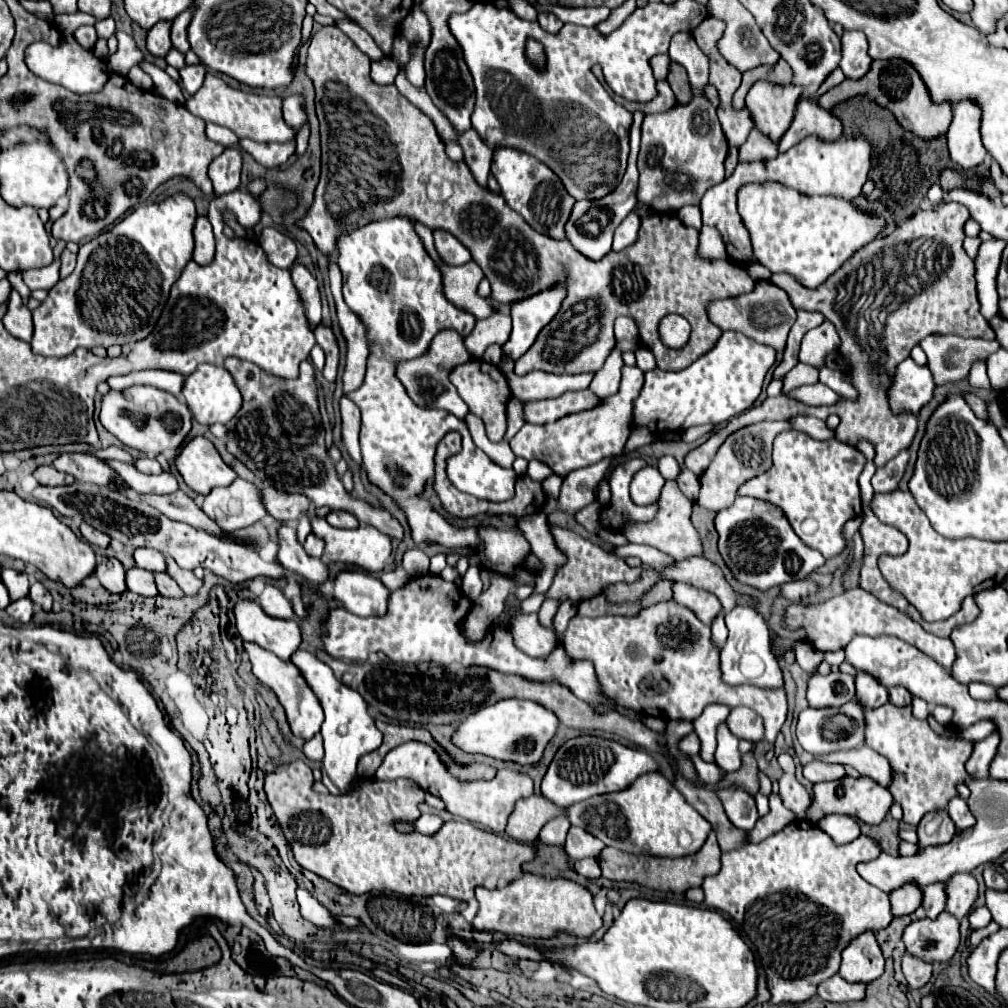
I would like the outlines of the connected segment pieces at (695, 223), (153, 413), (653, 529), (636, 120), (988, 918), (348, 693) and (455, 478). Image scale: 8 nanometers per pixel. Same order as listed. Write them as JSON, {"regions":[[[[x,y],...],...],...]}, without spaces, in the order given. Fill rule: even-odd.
{"regions":[[[[686,205],[678,210],[677,215],[685,225],[697,230],[700,230],[703,225],[701,210],[698,206]]],[[[135,385],[125,391],[109,391],[101,403],[99,415],[103,427],[113,433],[123,445],[141,449],[155,457],[167,449],[177,449],[191,429],[191,411],[175,395],[147,385]]],[[[667,481],[661,497],[659,497],[659,509],[655,513],[655,517],[647,523],[639,523],[639,521],[627,521],[621,529],[621,533],[627,537],[629,543],[643,543],[643,545],[651,545],[651,547],[661,547],[661,551],[669,553],[675,559],[685,559],[685,557],[693,557],[693,555],[701,555],[701,541],[697,531],[693,529],[689,515],[691,515],[691,507],[693,501],[689,501],[677,487],[675,481]]],[[[635,113],[633,115],[633,127],[631,127],[631,153],[629,153],[629,165],[625,171],[623,181],[619,183],[619,187],[605,195],[605,199],[597,199],[597,201],[577,201],[573,205],[571,217],[565,225],[565,239],[575,247],[575,251],[579,251],[581,255],[589,257],[589,259],[603,259],[609,251],[611,251],[611,241],[613,241],[613,233],[617,229],[617,225],[625,219],[625,215],[629,211],[635,209],[637,199],[635,199],[635,189],[637,189],[637,151],[639,151],[639,139],[641,139],[641,121],[643,115]]],[[[981,906],[971,915],[969,915],[969,923],[973,929],[981,929],[981,927],[987,926],[992,921],[992,915],[986,906]]],[[[298,649],[291,661],[299,667],[303,679],[313,689],[325,711],[325,721],[321,727],[321,735],[325,739],[323,767],[329,779],[341,789],[341,793],[347,793],[357,779],[357,761],[381,745],[381,731],[375,727],[375,721],[367,713],[367,703],[363,701],[363,697],[343,683],[337,683],[333,671],[313,653]]],[[[385,219],[385,221],[369,223],[369,225],[365,225],[365,227],[353,231],[353,233],[347,235],[347,237],[341,237],[341,239],[339,239],[339,259],[337,259],[337,265],[339,265],[341,273],[343,273],[343,299],[345,299],[347,307],[349,307],[349,309],[361,319],[361,323],[365,325],[365,329],[367,329],[367,341],[369,341],[369,359],[367,359],[365,383],[363,383],[357,391],[351,391],[351,393],[347,395],[347,397],[349,397],[353,403],[357,403],[357,407],[361,409],[361,451],[363,451],[363,469],[365,469],[365,473],[367,473],[367,479],[369,479],[373,485],[377,485],[385,495],[389,495],[389,497],[401,507],[401,511],[403,511],[405,517],[407,517],[407,523],[409,523],[409,529],[411,529],[411,537],[413,537],[415,543],[435,541],[435,543],[443,545],[445,549],[473,549],[473,551],[477,551],[477,549],[479,549],[479,543],[481,543],[481,541],[479,541],[479,535],[477,535],[477,533],[459,533],[459,529],[449,529],[449,521],[447,521],[447,519],[437,519],[437,511],[435,511],[433,505],[423,497],[427,479],[435,475],[433,467],[435,467],[435,447],[437,447],[437,439],[443,439],[449,431],[461,433],[462,449],[457,455],[453,455],[453,457],[447,461],[447,477],[451,479],[451,483],[453,483],[459,491],[475,497],[485,497],[487,501],[507,501],[507,499],[513,497],[513,485],[515,485],[517,473],[515,473],[513,469],[497,467],[483,451],[477,451],[477,447],[473,447],[473,441],[469,439],[469,431],[467,431],[467,427],[465,427],[465,421],[461,421],[461,419],[457,419],[455,415],[451,415],[451,413],[447,413],[447,411],[441,411],[441,409],[419,409],[419,407],[409,399],[409,395],[407,395],[403,383],[397,379],[397,375],[393,375],[393,363],[401,363],[401,361],[409,361],[409,359],[417,359],[417,357],[425,355],[427,349],[429,349],[429,345],[431,345],[431,339],[433,339],[439,331],[443,331],[443,329],[455,329],[457,333],[461,333],[463,337],[467,337],[467,335],[473,331],[473,327],[475,327],[475,319],[473,319],[473,317],[459,317],[459,315],[461,315],[459,309],[453,307],[453,305],[449,305],[447,299],[443,297],[443,285],[441,285],[439,269],[437,269],[437,265],[431,261],[431,257],[425,253],[425,249],[421,247],[421,241],[417,239],[417,235],[413,235],[413,221],[409,221],[409,219]]]]}

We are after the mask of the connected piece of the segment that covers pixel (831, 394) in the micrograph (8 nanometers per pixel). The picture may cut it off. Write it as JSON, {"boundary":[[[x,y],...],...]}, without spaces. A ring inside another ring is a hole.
{"boundary":[[[819,381],[813,385],[803,385],[799,389],[793,389],[787,395],[807,405],[835,404],[839,400],[839,396],[832,389]]]}

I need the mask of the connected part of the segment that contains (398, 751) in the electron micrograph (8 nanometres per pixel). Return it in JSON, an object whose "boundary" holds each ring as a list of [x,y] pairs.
{"boundary":[[[409,741],[409,743],[403,743],[403,745],[391,749],[387,753],[387,757],[383,759],[381,767],[377,769],[375,777],[381,779],[381,781],[399,779],[399,777],[413,779],[421,789],[425,789],[431,795],[443,799],[445,805],[447,805],[447,811],[451,815],[459,817],[460,820],[481,825],[481,827],[485,827],[493,833],[503,833],[505,831],[507,819],[509,819],[517,799],[533,795],[533,781],[527,775],[517,773],[517,771],[509,771],[509,769],[499,771],[497,777],[491,779],[491,781],[459,783],[455,777],[451,777],[447,773],[445,765],[439,761],[435,751],[429,745],[423,745],[423,743],[417,743],[417,741]]]}

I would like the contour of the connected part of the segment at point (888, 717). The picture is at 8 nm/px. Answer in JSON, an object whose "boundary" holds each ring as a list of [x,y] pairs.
{"boundary":[[[891,703],[865,713],[865,741],[863,745],[871,747],[883,755],[891,769],[893,779],[887,787],[893,795],[893,801],[903,809],[903,821],[917,827],[919,821],[931,813],[947,807],[949,799],[957,795],[957,783],[969,779],[965,771],[965,761],[971,755],[973,745],[963,739],[945,739],[939,737],[927,721],[919,721],[911,715],[911,707],[893,707]]]}

